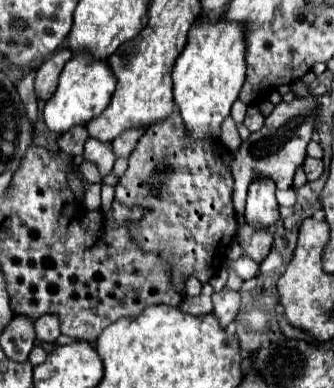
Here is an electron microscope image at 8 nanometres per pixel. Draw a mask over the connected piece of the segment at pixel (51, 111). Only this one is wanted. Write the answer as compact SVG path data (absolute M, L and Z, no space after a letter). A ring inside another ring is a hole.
M72 58L58 80L58 88L52 94L52 98L44 106L44 122L48 130L64 134L74 126L84 126L92 118L104 112L104 106L108 106L108 98L112 96L112 90L116 86L116 78L108 74L106 62L92 62L90 58Z

